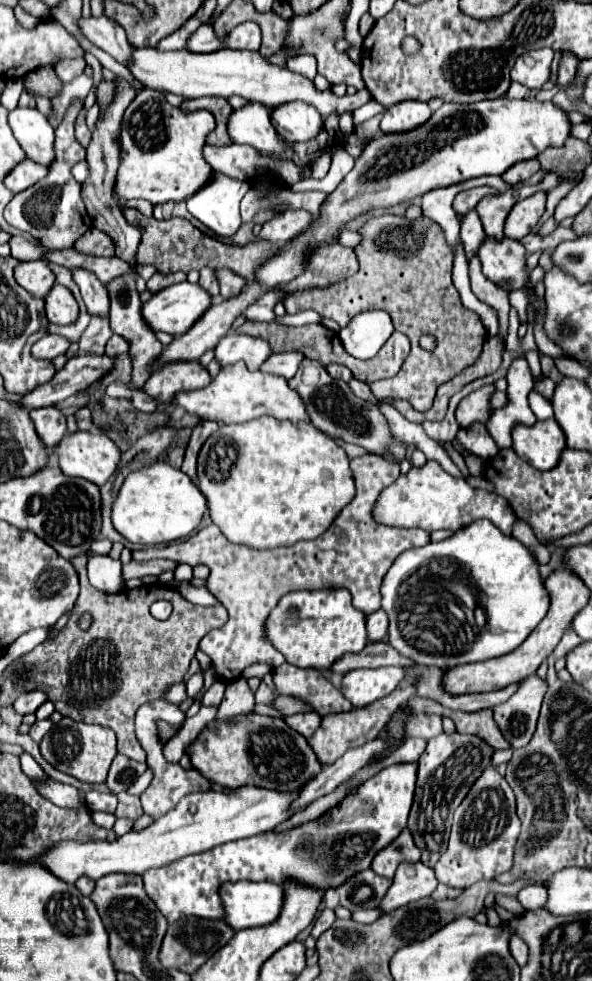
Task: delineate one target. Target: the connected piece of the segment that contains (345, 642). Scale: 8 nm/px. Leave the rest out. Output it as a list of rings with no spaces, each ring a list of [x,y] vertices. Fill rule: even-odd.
[[[347,588],[287,592],[267,618],[267,636],[289,664],[317,670],[325,670],[345,652],[363,650],[363,646],[369,642],[365,614],[355,610]]]

